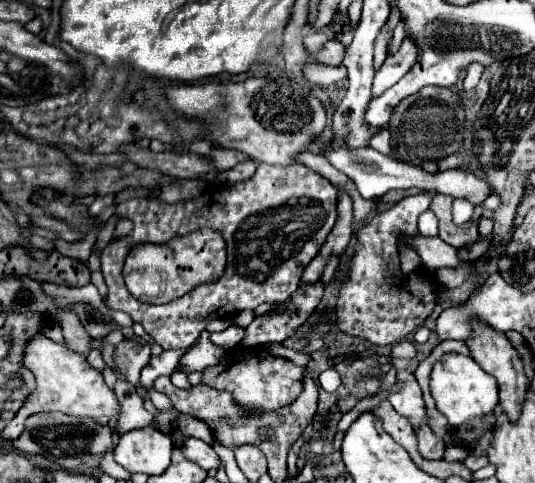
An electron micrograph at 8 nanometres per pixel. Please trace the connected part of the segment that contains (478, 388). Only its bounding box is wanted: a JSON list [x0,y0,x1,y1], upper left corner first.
[430,352,498,428]

